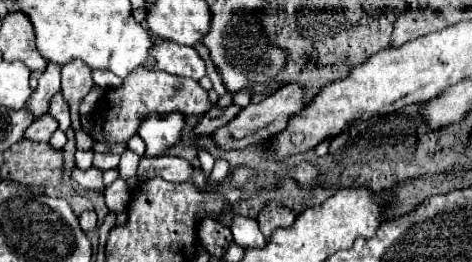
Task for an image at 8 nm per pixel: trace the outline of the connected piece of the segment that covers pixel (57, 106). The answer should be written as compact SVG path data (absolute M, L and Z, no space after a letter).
M56 93L50 101L50 107L48 107L48 113L58 121L60 129L62 131L68 131L70 129L70 109L62 97L62 93Z

